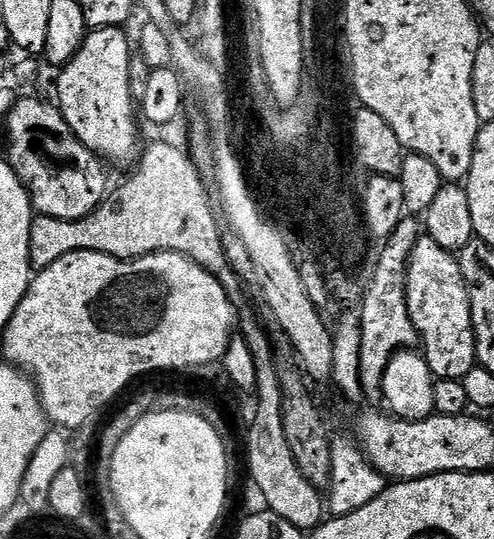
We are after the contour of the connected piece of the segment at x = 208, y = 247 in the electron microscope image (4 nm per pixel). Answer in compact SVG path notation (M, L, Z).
M152 144L148 149L139 157L140 165L136 168L136 173L133 174L132 177L129 178L128 181L125 182L121 188L113 187L111 191L109 191L108 195L105 196L104 201L99 204L95 208L95 210L90 213L88 216L84 216L80 220L56 220L52 216L42 216L37 215L33 222L32 229L30 230L30 260L32 261L33 269L39 270L45 268L46 266L50 266L54 262L58 262L58 258L62 258L66 254L70 254L71 252L81 252L82 250L90 250L91 252L101 252L102 254L110 254L114 258L118 258L119 260L136 260L140 256L148 256L151 252L183 252L185 256L188 256L194 262L198 262L198 266L202 266L206 269L207 272L217 281L219 281L220 285L226 291L228 299L232 301L232 303L238 304L241 303L242 298L242 280L241 277L237 275L235 271L232 269L232 265L228 263L228 255L224 253L224 240L222 239L222 235L220 236L220 230L216 226L216 216L218 220L218 214L212 210L212 204L214 208L214 200L208 197L208 188L206 185L205 177L201 176L200 171L196 168L196 164L191 158L191 155L187 151L184 152L180 148L175 148L172 144Z

